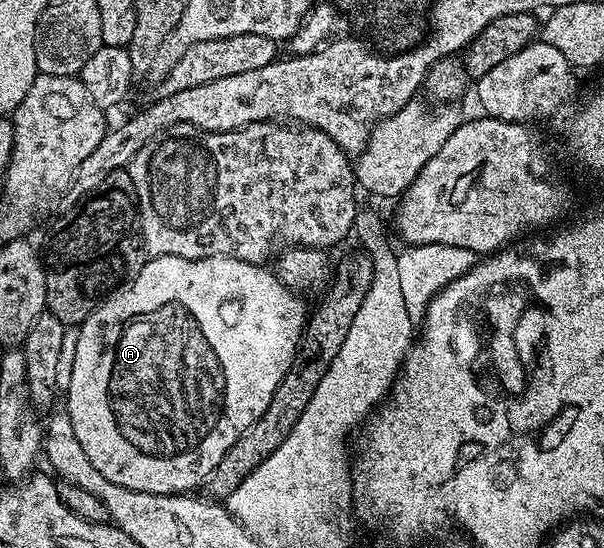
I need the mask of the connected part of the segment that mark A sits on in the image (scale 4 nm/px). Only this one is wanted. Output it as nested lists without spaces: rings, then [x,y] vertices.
[[[153,256],[146,261],[145,266],[139,272],[139,276],[135,276],[131,281],[126,282],[124,286],[113,290],[106,294],[104,298],[98,301],[97,307],[87,316],[87,320],[82,322],[79,329],[79,345],[75,348],[75,368],[71,368],[71,384],[67,391],[67,397],[64,409],[67,411],[71,425],[75,428],[75,440],[79,440],[79,445],[83,447],[83,452],[87,452],[87,460],[91,460],[91,464],[96,470],[102,474],[107,480],[111,480],[111,484],[123,484],[123,488],[131,488],[139,492],[147,492],[148,494],[187,494],[196,491],[196,486],[199,487],[209,478],[224,453],[261,416],[267,411],[268,404],[271,403],[275,390],[279,387],[279,382],[283,380],[283,376],[287,374],[287,370],[291,368],[292,360],[297,354],[298,347],[301,345],[302,333],[307,321],[307,309],[305,310],[305,302],[297,294],[292,294],[290,287],[282,282],[277,277],[272,269],[264,270],[264,265],[256,262],[244,262],[238,258],[228,258],[227,256],[215,256],[214,258],[180,258],[179,256]]]

